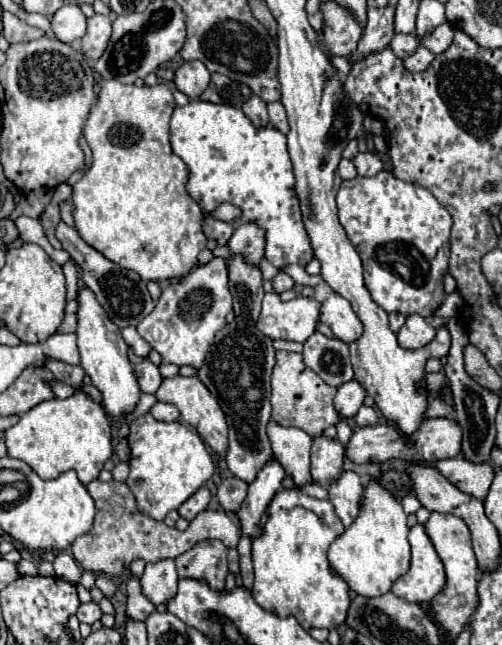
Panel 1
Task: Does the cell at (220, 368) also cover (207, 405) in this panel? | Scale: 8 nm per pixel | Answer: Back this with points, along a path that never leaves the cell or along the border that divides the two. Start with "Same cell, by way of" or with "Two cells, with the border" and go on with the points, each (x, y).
Two cells, with the border (198, 377), (201, 383), (209, 389), (211, 395), (217, 399), (219, 407), (221, 407), (226, 415), (228, 449), (227, 454), (222, 460)

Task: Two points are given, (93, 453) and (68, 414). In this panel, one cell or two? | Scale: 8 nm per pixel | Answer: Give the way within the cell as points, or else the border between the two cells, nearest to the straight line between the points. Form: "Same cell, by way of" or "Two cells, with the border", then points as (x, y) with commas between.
Same cell, by way of (95, 449), (80, 447)

